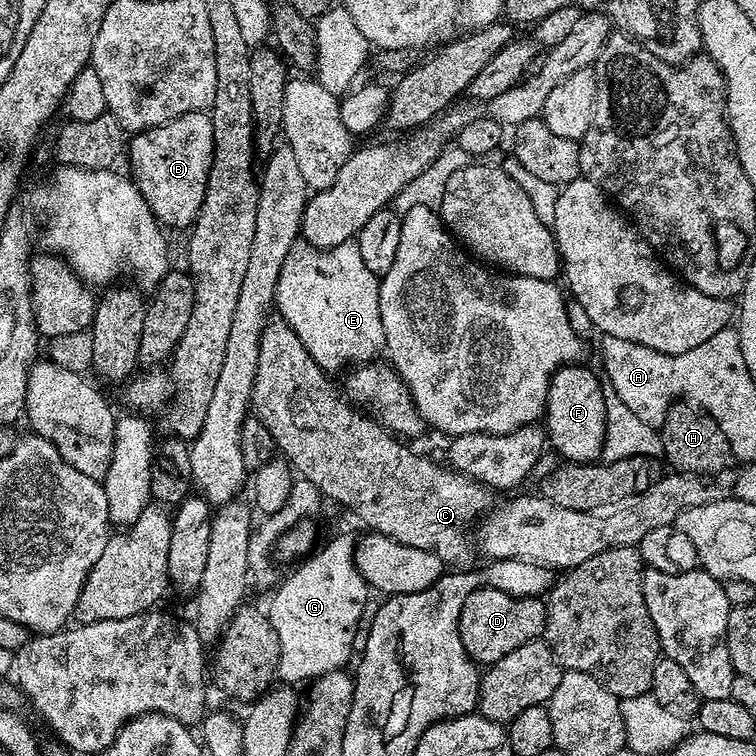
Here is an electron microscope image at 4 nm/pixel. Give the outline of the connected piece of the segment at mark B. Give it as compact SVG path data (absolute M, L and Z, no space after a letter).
M191 112L182 114L182 118L174 118L162 126L148 128L144 132L135 133L126 144L126 160L132 167L130 179L137 190L146 198L152 213L165 229L187 229L196 221L200 207L206 194L206 186L210 178L210 166L214 154L214 126L208 112Z

